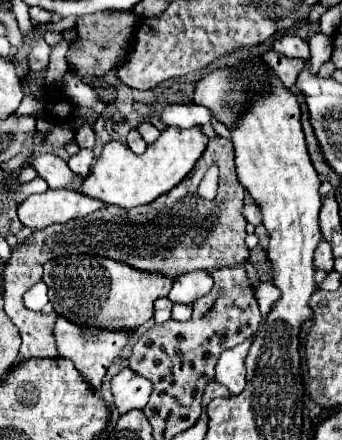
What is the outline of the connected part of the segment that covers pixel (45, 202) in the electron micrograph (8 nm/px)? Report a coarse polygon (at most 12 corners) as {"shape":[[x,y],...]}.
{"shape":[[73,190],[33,194],[17,206],[23,226],[69,222],[103,202]]}

